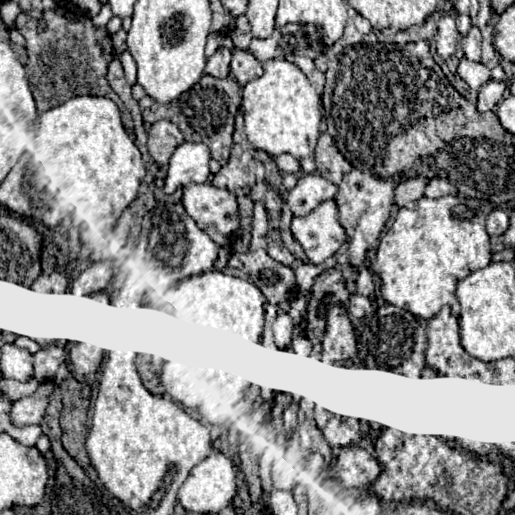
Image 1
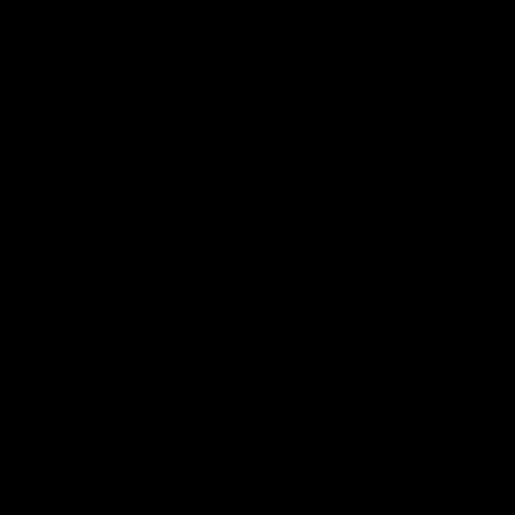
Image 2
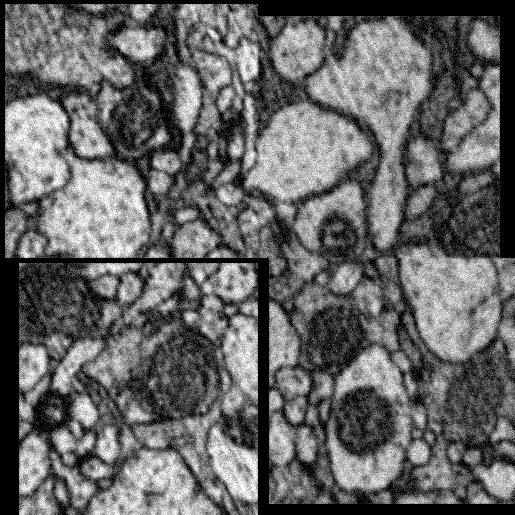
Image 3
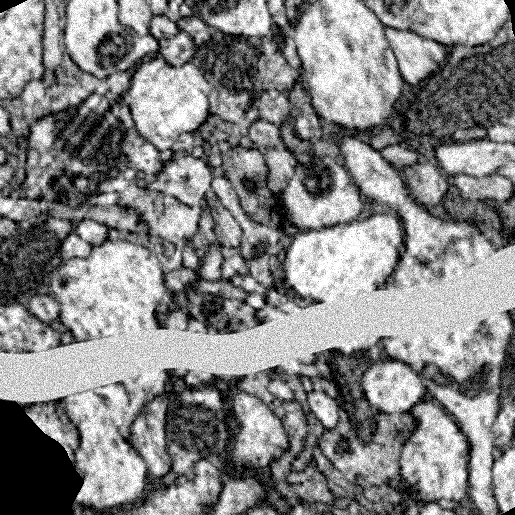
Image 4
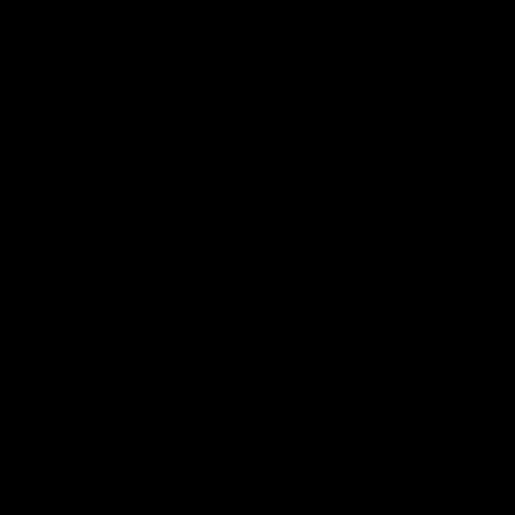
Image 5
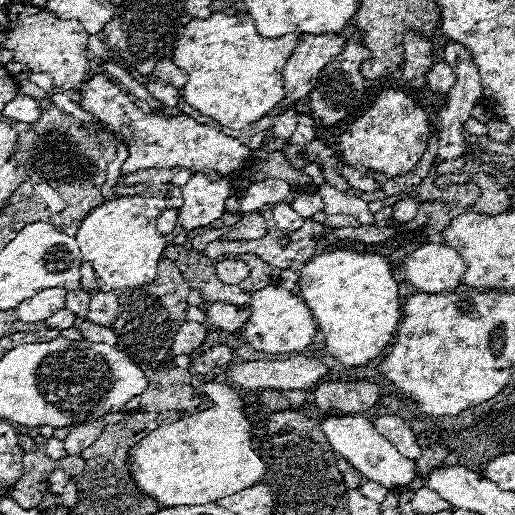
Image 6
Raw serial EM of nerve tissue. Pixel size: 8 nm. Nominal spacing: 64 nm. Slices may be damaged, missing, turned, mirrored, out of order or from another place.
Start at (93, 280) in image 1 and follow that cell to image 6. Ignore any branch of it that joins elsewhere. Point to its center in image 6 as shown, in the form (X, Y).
(297, 397)

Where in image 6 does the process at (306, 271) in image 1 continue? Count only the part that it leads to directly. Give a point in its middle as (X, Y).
(285, 217)

